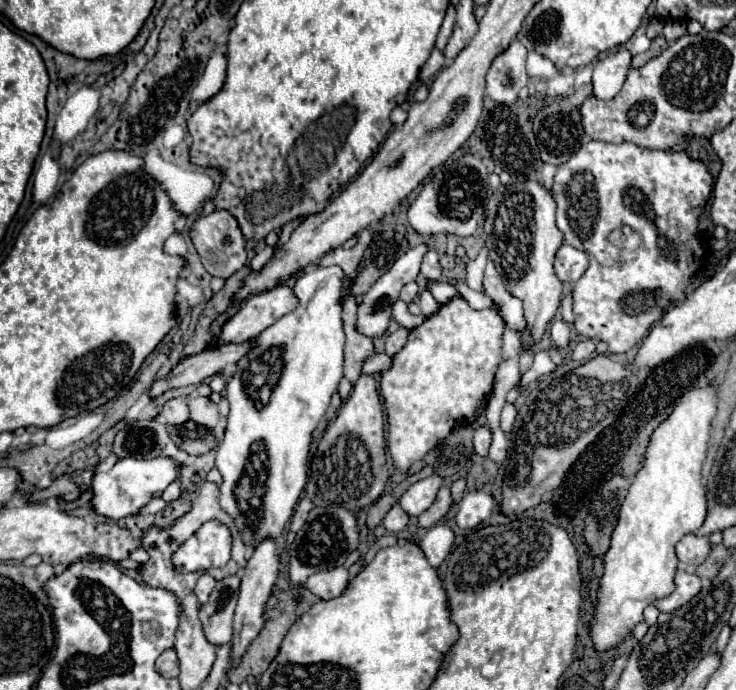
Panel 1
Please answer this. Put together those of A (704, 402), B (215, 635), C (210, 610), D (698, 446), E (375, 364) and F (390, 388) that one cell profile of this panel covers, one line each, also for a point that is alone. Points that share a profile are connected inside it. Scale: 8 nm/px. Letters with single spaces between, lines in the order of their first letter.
A D
B C
E
F

